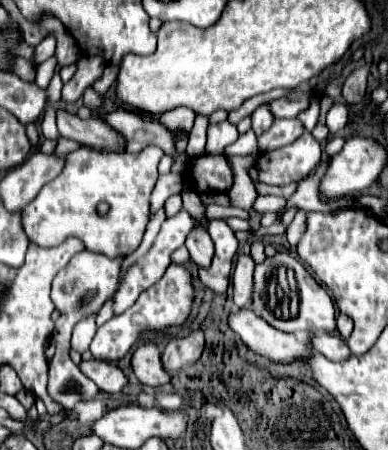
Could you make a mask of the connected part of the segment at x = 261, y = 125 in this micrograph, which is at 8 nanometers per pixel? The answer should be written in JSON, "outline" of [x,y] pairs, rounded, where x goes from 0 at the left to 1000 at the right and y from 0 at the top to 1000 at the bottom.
{"outline":[[[673,233],[647,251],[647,287],[662,304],[678,300],[698,282],[698,273],[704,273],[704,256],[693,251],[688,233]]]}

